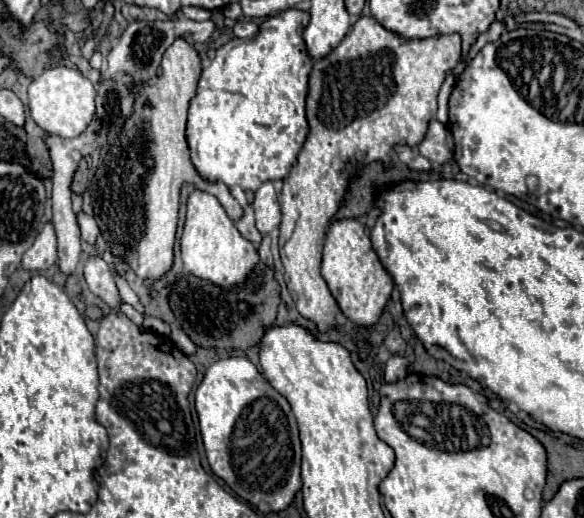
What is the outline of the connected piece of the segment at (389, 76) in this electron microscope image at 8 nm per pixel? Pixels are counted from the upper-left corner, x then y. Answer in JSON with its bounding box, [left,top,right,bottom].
[279,16,461,332]

